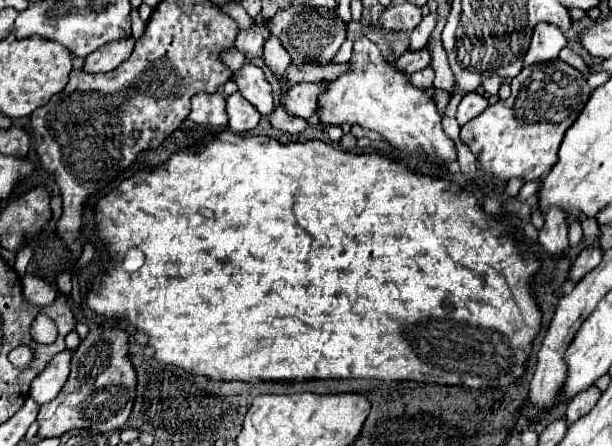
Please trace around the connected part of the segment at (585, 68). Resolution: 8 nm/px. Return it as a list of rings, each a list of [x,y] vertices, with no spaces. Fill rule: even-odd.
[[[563,48],[563,52],[559,54],[559,58],[565,60],[567,64],[571,64],[573,68],[577,68],[579,72],[583,72],[585,76],[589,76],[589,64],[577,52],[573,52],[571,48]]]

